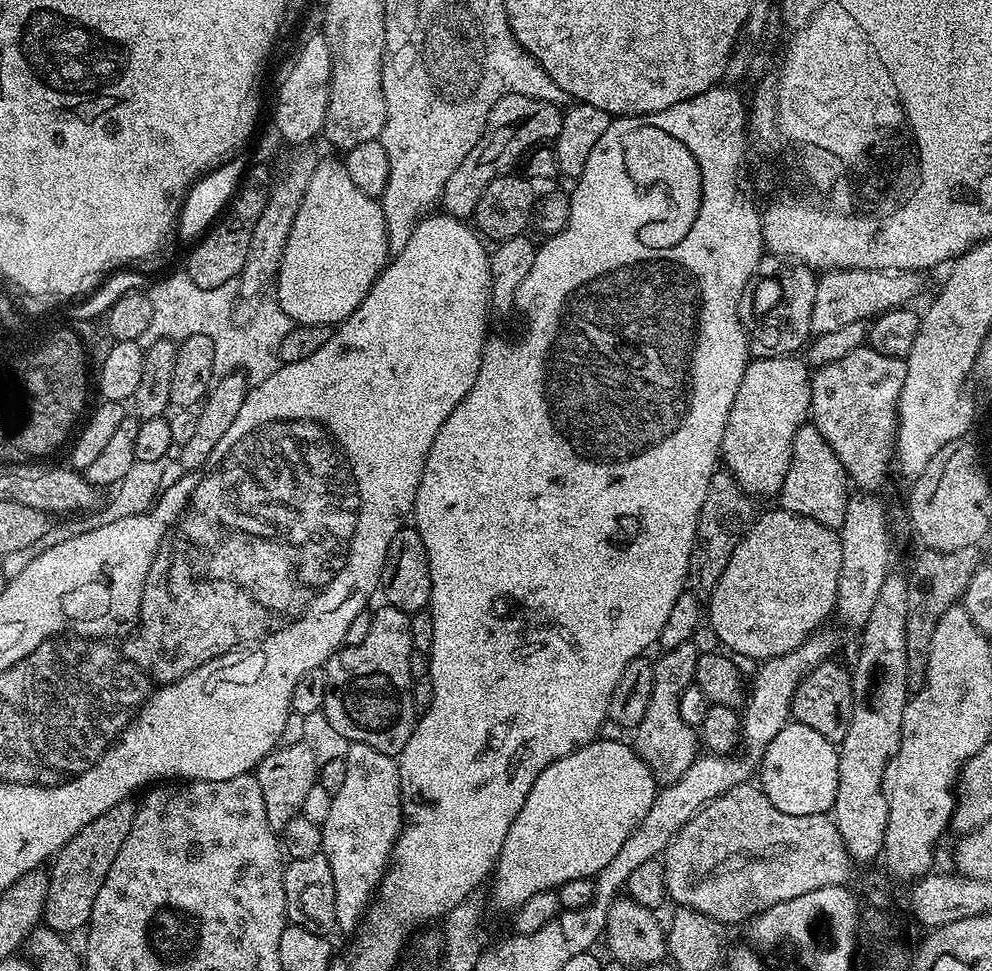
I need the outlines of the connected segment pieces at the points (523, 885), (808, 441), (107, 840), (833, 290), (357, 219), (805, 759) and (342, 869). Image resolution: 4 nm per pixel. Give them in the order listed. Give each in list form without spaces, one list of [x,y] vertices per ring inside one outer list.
[[[597,738],[591,744],[566,754],[566,758],[558,758],[558,762],[546,766],[546,770],[542,770],[542,774],[538,774],[538,782],[534,782],[534,786],[530,786],[530,794],[526,794],[526,802],[522,806],[522,810],[518,810],[518,818],[514,818],[514,822],[510,826],[510,834],[506,834],[506,842],[502,846],[502,854],[496,860],[494,875],[490,880],[493,902],[500,908],[515,910],[530,898],[534,898],[534,894],[553,891],[574,878],[595,878],[602,870],[602,866],[614,862],[614,854],[618,854],[618,849],[622,846],[622,842],[626,842],[626,838],[630,838],[630,834],[637,824],[640,823],[640,820],[646,818],[657,791],[658,781],[656,777],[652,775],[651,770],[646,766],[646,762],[642,762],[642,758],[636,753],[635,747],[628,742],[604,741]]]
[[[805,422],[794,434],[790,466],[780,487],[779,507],[796,516],[805,516],[822,526],[838,530],[846,518],[850,499],[848,488],[850,489],[848,474],[844,471],[842,462],[838,462],[838,454],[830,450],[830,442],[822,438],[815,424]]]
[[[130,800],[111,807],[106,814],[100,814],[94,822],[84,826],[56,853],[48,872],[48,893],[42,917],[47,927],[61,934],[72,934],[68,932],[76,932],[79,928],[81,931],[92,919],[94,898],[98,898],[98,890],[102,890],[102,882],[106,882],[114,858],[118,858],[118,850],[130,834],[135,809],[135,803]]]
[[[833,268],[825,271],[818,279],[811,311],[813,333],[817,336],[830,334],[830,330],[850,326],[850,322],[868,322],[891,308],[911,305],[912,299],[920,292],[920,279],[919,272],[893,272],[878,268]]]
[[[317,159],[314,174],[310,174],[310,186],[306,186],[298,214],[294,214],[294,226],[290,226],[290,238],[286,238],[280,269],[274,277],[275,303],[279,304],[293,325],[338,326],[347,316],[354,314],[354,310],[358,310],[389,260],[386,218],[380,209],[379,199],[362,194],[362,190],[354,186],[343,159]]]
[[[789,722],[764,752],[764,759],[758,765],[759,787],[782,814],[831,813],[838,794],[839,757],[837,745],[818,734],[818,730]]]
[[[349,743],[344,757],[346,762],[346,779],[342,790],[332,793],[330,802],[330,815],[327,816],[326,822],[322,825],[322,854],[330,862],[330,874],[334,874],[334,914],[336,915],[336,928],[339,931],[355,933],[361,927],[374,897],[377,895],[380,887],[380,881],[384,879],[384,873],[388,871],[392,862],[392,851],[396,845],[397,838],[400,837],[401,830],[404,829],[404,807],[402,806],[402,794],[400,793],[400,765],[393,757],[382,754],[382,750],[374,750],[374,746],[365,744]]]

